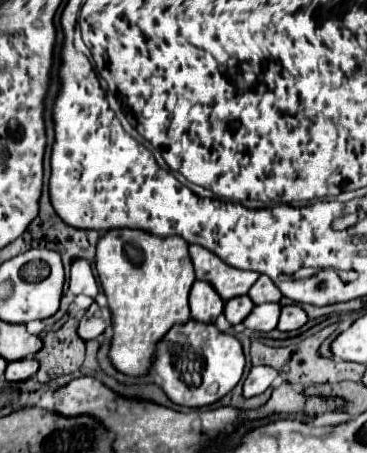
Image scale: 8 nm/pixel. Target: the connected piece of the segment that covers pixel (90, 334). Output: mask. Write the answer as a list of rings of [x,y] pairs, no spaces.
[[[92,303],[90,309],[86,311],[86,315],[82,317],[80,325],[78,325],[78,335],[84,341],[90,341],[90,339],[96,339],[98,335],[102,335],[106,327],[108,327],[108,319],[104,319],[102,309],[96,303]]]

